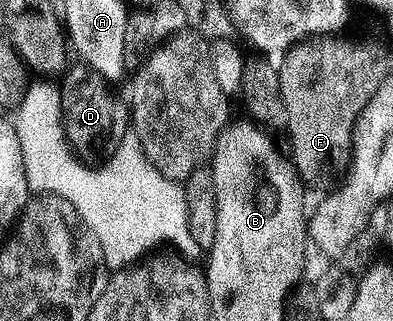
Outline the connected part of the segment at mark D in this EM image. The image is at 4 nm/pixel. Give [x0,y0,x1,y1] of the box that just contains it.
[58,60,130,160]

